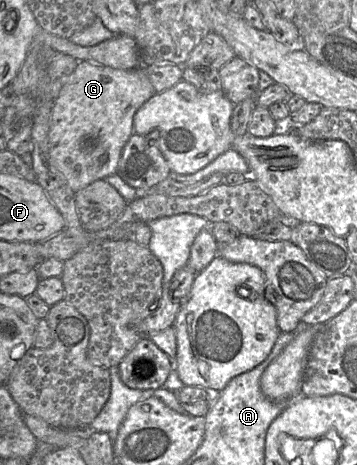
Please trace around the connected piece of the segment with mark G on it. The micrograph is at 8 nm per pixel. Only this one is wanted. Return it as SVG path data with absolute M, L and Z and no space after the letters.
M87 60L78 62L54 101L49 125L50 161L75 193L98 179L117 173L123 148L134 132L134 114L155 93L142 67L114 69Z

